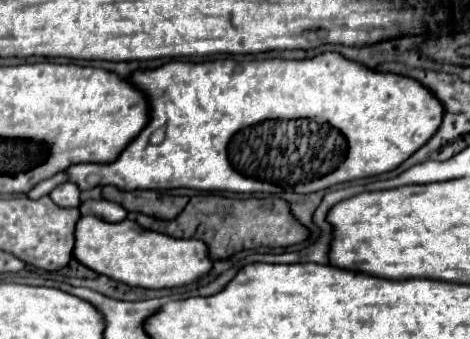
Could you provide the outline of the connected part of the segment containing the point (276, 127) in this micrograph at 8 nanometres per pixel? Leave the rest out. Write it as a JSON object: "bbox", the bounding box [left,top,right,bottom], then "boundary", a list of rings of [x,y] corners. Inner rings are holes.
{"bbox":[26,52,442,200],"boundary":[[[322,52],[314,58],[304,58],[304,60],[250,60],[250,62],[238,62],[238,60],[208,60],[208,62],[168,62],[156,70],[138,70],[134,72],[134,84],[148,94],[150,104],[152,104],[152,116],[148,126],[132,140],[126,150],[118,156],[118,160],[110,164],[74,164],[66,168],[64,172],[36,184],[26,196],[32,200],[38,200],[42,196],[48,196],[52,188],[64,182],[74,182],[80,190],[90,190],[96,186],[106,186],[112,184],[120,190],[172,190],[172,188],[192,188],[200,192],[238,192],[238,194],[254,194],[254,192],[266,192],[266,194],[276,194],[276,192],[298,192],[298,194],[312,194],[318,190],[326,190],[334,184],[358,180],[358,178],[370,178],[378,176],[384,172],[390,172],[398,168],[406,158],[410,158],[418,148],[432,138],[436,128],[440,128],[442,122],[442,108],[440,102],[436,102],[436,94],[432,90],[424,88],[420,82],[414,78],[402,76],[402,74],[392,74],[392,72],[376,72],[370,70],[368,66],[348,60],[340,56],[338,52]],[[158,128],[166,130],[166,138],[160,144],[150,144],[150,134]]]}

